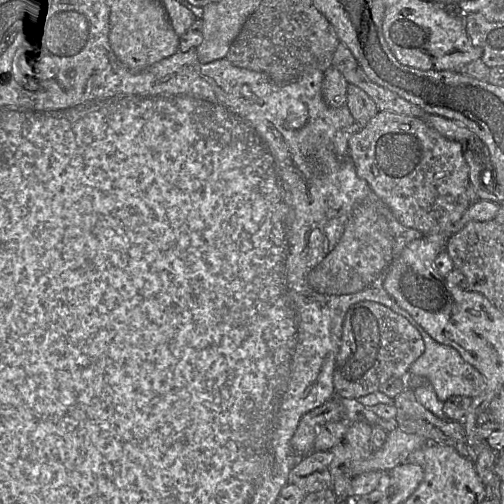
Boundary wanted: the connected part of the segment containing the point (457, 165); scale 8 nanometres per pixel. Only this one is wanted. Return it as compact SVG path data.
M379 111L350 138L349 156L358 176L367 182L396 219L402 225L420 231L424 236L449 233L471 205L467 197L469 167L461 144L445 138L421 118Z

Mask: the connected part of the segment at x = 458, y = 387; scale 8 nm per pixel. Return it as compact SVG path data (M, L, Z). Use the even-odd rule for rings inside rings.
M417 323L414 325L423 341L424 352L414 361L410 368L409 376L420 376L427 379L433 387L439 401L445 402L452 396L464 396L474 399L485 390L485 379L472 365L465 362L460 354L452 347L442 345L433 340Z

